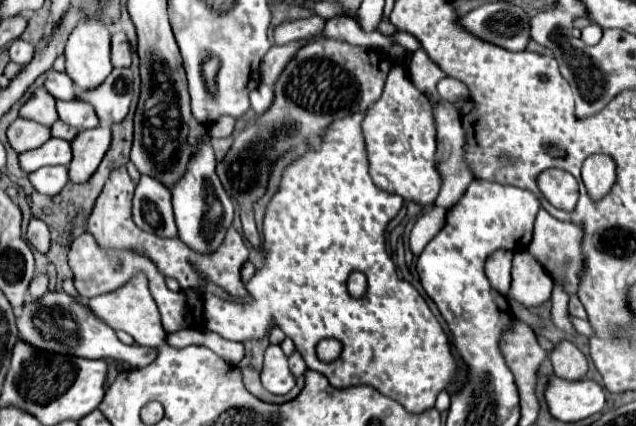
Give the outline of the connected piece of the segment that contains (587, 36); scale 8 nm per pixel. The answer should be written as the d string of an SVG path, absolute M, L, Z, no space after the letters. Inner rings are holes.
M587 25L587 27L581 31L581 41L583 41L585 45L595 45L599 39L601 39L601 29L599 29L599 27Z

